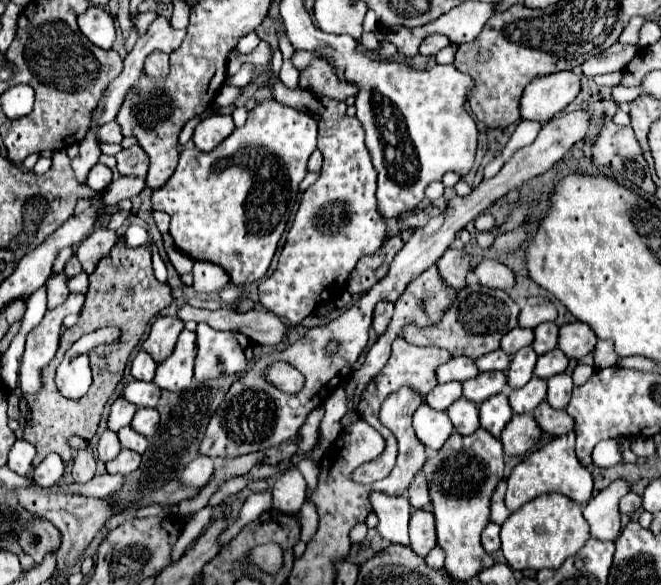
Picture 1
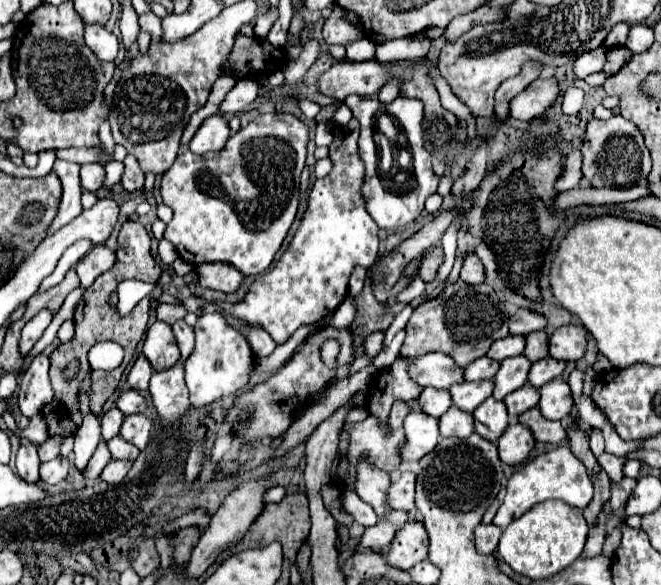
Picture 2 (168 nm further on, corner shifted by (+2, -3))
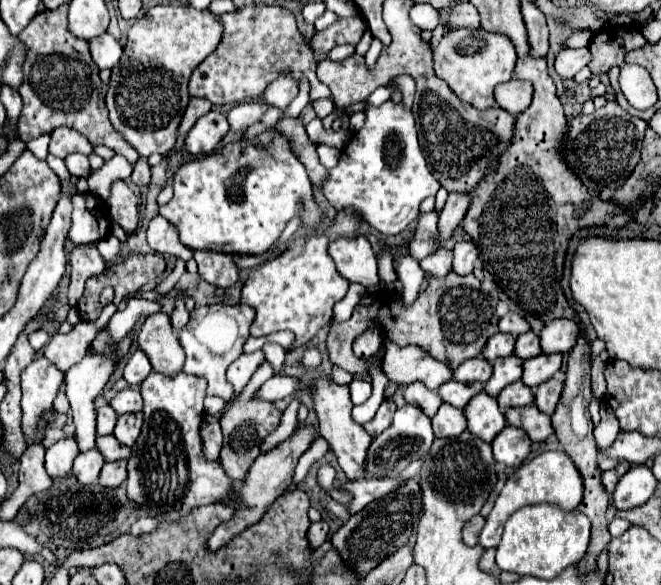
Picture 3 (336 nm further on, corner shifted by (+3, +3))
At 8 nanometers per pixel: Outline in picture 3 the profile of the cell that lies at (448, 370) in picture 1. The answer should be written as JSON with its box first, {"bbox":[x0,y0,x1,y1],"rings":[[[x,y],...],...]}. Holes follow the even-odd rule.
{"bbox":[382,340,452,390],"rings":[[[390,340],[384,344],[386,354],[382,360],[382,368],[386,376],[394,382],[402,382],[404,386],[410,382],[424,382],[428,390],[436,390],[440,384],[452,378],[452,370],[432,358],[420,346],[398,346]]]}

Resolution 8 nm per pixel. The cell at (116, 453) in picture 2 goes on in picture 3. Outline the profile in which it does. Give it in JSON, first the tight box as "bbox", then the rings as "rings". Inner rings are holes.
{"bbox":[96,436,132,462],"rings":[[[98,436],[96,438],[96,448],[102,452],[102,456],[108,460],[108,462],[114,462],[114,460],[122,460],[122,458],[130,458],[132,454],[132,448],[120,444],[114,436]]]}

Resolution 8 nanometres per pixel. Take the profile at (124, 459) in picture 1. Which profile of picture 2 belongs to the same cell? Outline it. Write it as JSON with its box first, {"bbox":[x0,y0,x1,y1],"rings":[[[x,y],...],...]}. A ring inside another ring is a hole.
{"bbox":[101,460,131,484],"rings":[[[111,460],[101,472],[101,480],[109,484],[119,484],[127,476],[129,468],[131,468],[129,460]]]}

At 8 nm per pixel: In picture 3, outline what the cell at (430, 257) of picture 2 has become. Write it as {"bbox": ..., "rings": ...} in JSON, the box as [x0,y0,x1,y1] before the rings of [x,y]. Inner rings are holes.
{"bbox":[410,212,440,260],"rings":[[[428,212],[422,214],[418,220],[418,228],[416,234],[410,242],[410,256],[414,260],[424,260],[426,256],[434,254],[440,248],[440,234],[438,234],[438,214],[436,212]]]}

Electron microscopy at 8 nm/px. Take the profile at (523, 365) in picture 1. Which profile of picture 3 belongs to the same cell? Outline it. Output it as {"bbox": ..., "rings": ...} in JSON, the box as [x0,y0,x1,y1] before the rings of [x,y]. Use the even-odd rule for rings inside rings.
{"bbox":[484,354,522,396],"rings":[[[516,354],[506,356],[506,358],[498,358],[494,362],[494,374],[486,382],[484,390],[492,396],[498,396],[504,386],[508,386],[520,378],[522,378],[522,360]]]}

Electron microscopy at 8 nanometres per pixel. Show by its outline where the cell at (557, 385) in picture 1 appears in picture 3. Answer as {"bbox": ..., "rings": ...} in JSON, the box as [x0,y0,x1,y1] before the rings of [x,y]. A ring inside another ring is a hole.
{"bbox":[534,378,564,416],"rings":[[[552,378],[552,380],[540,384],[540,386],[534,390],[534,398],[536,398],[534,402],[536,402],[536,406],[540,408],[540,412],[544,412],[544,414],[548,414],[548,416],[554,414],[556,404],[558,404],[558,400],[560,400],[560,396],[562,396],[562,388],[564,388],[564,384],[562,384],[560,380]]]}

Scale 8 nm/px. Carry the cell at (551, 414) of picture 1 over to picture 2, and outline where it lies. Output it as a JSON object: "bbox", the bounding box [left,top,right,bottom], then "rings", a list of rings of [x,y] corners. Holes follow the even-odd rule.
{"bbox":[519,408,565,444],"rings":[[[531,408],[527,412],[523,412],[519,416],[519,422],[529,426],[531,434],[535,436],[535,440],[539,442],[549,442],[549,444],[559,444],[565,440],[565,428],[561,422],[553,422],[553,420],[547,420],[541,416],[539,408]]]}

